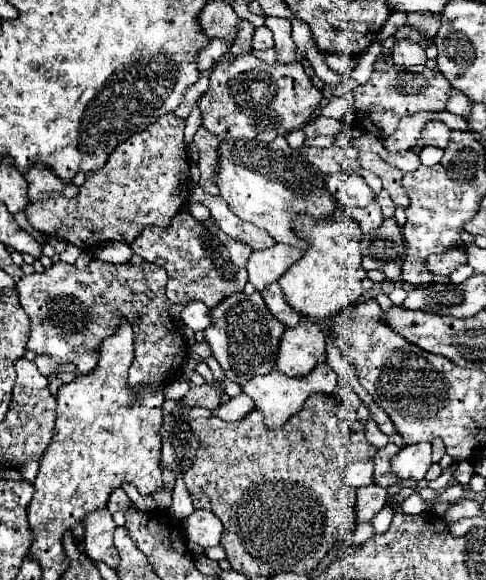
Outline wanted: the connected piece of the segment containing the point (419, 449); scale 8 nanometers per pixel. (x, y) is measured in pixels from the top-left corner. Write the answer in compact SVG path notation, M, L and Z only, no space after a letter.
M420 442L414 446L404 446L398 456L394 456L394 460L390 460L392 472L406 480L422 480L426 470L432 466L432 446L428 442Z

